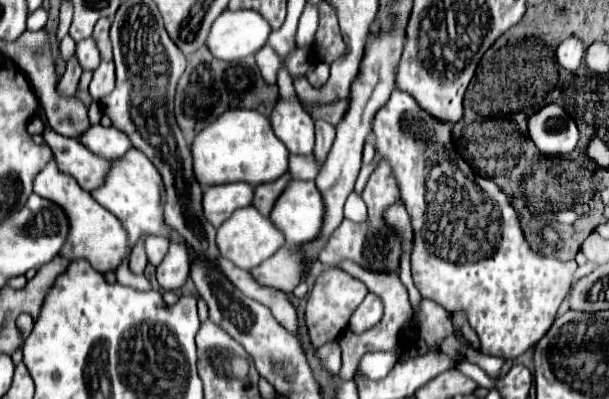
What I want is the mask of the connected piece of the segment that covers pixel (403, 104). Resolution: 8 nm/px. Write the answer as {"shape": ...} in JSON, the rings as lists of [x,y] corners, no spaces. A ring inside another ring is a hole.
{"shape":[[[400,88],[392,90],[390,100],[374,118],[376,148],[384,160],[392,162],[394,166],[402,202],[414,228],[412,278],[422,298],[438,302],[452,314],[466,310],[468,322],[482,342],[484,354],[518,358],[554,324],[558,308],[570,292],[576,262],[562,262],[530,248],[522,234],[518,212],[510,204],[510,196],[502,192],[490,178],[482,178],[470,168],[470,164],[466,164],[464,156],[454,144],[452,126],[452,122],[438,120],[428,114],[408,92]]]}

